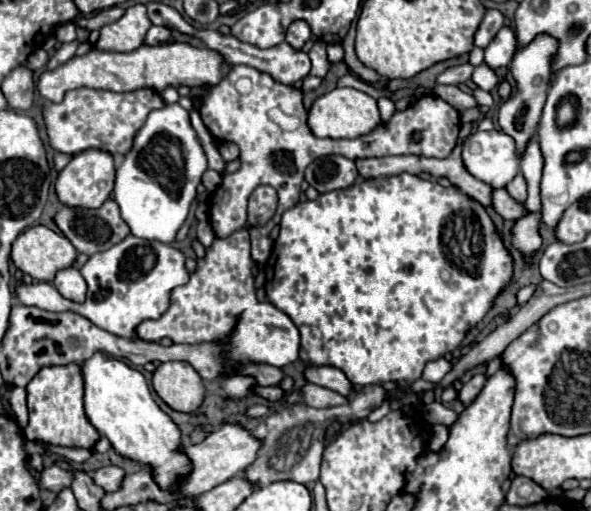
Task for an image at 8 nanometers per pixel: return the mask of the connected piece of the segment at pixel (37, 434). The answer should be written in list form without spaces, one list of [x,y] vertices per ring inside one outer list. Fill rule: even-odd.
[[[77,364],[43,368],[27,386],[27,406],[29,406],[29,424],[25,428],[27,440],[43,440],[57,446],[85,450],[93,450],[93,446],[97,444],[99,432],[87,420],[83,410],[83,382],[81,368]]]

